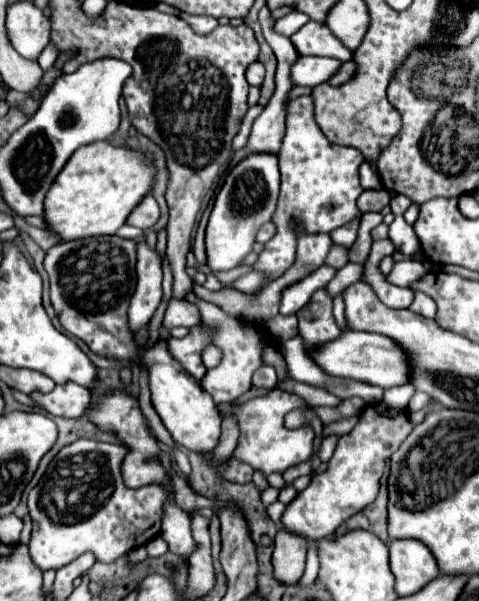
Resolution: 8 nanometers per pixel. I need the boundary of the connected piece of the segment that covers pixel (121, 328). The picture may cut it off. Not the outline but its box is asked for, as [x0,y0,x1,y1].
[44,236,142,362]

